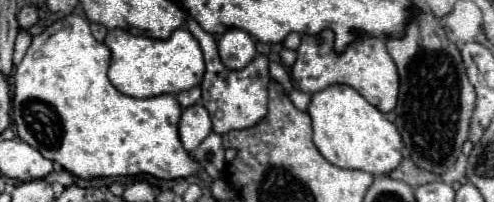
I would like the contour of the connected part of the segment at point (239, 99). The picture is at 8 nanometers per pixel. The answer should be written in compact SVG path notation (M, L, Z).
M193 17L187 19L187 29L199 41L203 55L205 55L207 71L205 71L205 77L201 81L201 91L203 91L201 103L211 115L213 131L221 135L221 133L227 133L231 129L245 129L245 127L253 127L255 123L259 123L267 113L269 61L265 57L257 57L257 59L253 59L253 63L243 67L241 71L229 71L217 55L217 43L215 43L213 35L203 31Z

